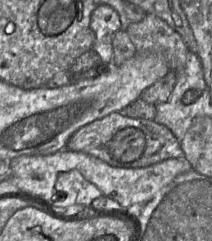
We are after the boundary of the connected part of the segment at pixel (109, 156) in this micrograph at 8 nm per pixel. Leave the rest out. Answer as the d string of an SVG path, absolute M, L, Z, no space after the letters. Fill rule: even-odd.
M111 113L82 126L69 138L66 149L90 154L109 165L124 168L147 167L169 158L184 157L180 141L166 126L150 119Z

